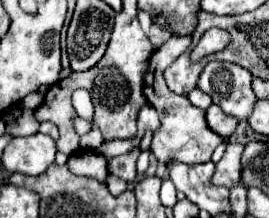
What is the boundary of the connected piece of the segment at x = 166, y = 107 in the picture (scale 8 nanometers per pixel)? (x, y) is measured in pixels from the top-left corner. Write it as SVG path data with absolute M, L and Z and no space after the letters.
M176 35L170 37L158 51L152 53L148 77L144 81L144 95L146 95L148 103L154 105L154 109L160 115L160 121L162 121L162 129L152 137L152 153L156 155L156 159L160 163L170 163L170 161L180 161L180 163L188 163L188 165L206 163L206 161L210 161L214 149L222 143L222 137L208 129L204 111L190 105L186 97L172 93L166 87L166 81L162 77L164 67L168 67L188 47L190 47L190 37L176 37Z

